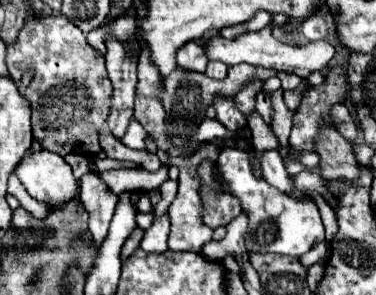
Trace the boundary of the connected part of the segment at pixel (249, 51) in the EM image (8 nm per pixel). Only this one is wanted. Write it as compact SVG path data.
M273 24L266 26L262 31L256 33L244 33L238 35L234 39L224 39L220 37L220 33L212 35L210 39L204 39L204 53L208 59L212 61L222 61L226 65L238 65L238 63L250 63L250 65L262 65L262 67L272 67L276 71L286 71L286 73L296 73L302 79L306 79L306 75L310 71L322 71L326 69L328 61L334 55L334 47L326 41L314 41L302 47L292 47L292 45L284 45L280 41L276 41L272 37Z

